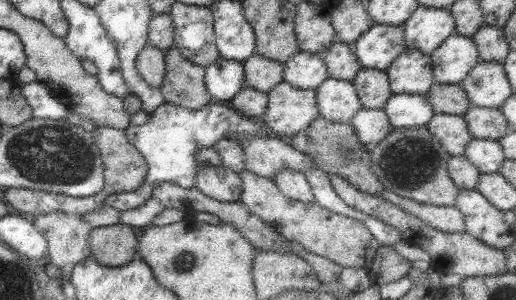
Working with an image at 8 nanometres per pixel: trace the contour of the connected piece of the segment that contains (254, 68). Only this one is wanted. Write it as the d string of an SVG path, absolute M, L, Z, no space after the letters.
M253 55L242 62L244 87L267 93L283 81L283 63Z

